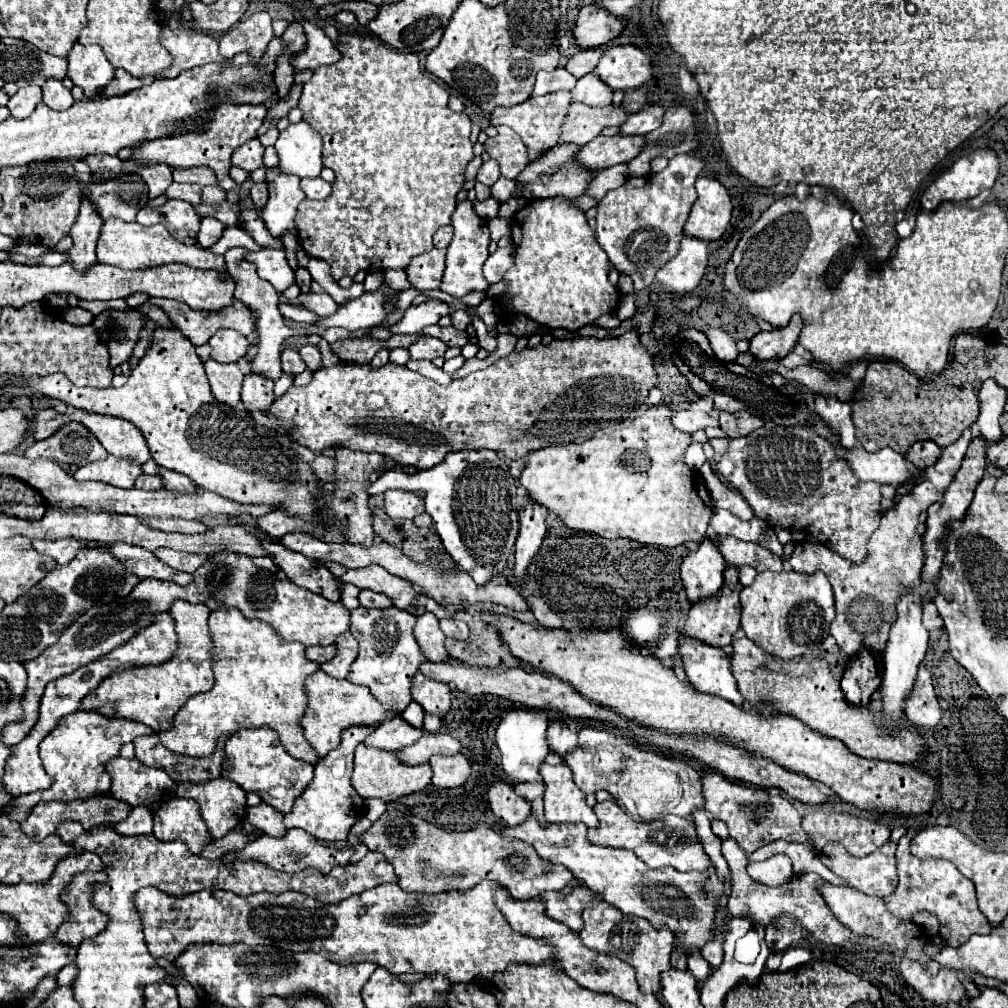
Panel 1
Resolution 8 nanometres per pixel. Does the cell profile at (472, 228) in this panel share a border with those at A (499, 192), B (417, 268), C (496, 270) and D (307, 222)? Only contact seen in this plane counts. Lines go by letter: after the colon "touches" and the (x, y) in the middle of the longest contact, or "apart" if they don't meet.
A: apart
B: touches (444, 268)
C: touches (482, 271)
D: touches (452, 212)

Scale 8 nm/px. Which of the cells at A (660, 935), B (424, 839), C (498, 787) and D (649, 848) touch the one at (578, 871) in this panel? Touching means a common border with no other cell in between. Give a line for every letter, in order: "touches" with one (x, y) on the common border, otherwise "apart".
A: touches (643, 918)
B: touches (525, 842)
C: touches (516, 824)
D: touches (642, 859)

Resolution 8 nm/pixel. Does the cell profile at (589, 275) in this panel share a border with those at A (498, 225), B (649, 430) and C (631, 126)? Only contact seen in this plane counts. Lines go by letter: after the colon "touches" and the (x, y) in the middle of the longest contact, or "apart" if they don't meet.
A: touches (510, 227)
B: apart
C: apart

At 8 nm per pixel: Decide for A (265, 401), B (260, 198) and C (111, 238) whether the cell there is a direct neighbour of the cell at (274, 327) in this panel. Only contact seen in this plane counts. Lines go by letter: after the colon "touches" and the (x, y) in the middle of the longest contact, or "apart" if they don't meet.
A: touches (263, 375)
B: apart
C: touches (224, 263)

